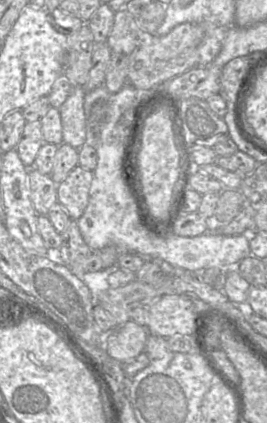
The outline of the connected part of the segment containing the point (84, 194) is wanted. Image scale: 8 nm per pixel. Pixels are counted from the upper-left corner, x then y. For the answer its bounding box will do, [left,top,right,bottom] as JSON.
[58,166,93,221]

